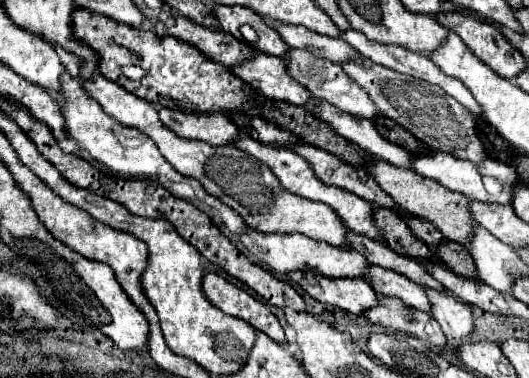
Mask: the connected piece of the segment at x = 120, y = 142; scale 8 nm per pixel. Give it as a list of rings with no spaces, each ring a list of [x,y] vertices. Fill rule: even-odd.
[[[68,72],[62,74],[62,100],[60,100],[60,106],[62,106],[62,114],[66,118],[66,128],[68,128],[68,138],[76,140],[84,150],[90,152],[92,158],[96,158],[98,162],[106,164],[108,168],[112,168],[114,172],[120,172],[124,176],[156,176],[156,178],[166,178],[170,182],[188,182],[194,192],[196,192],[196,198],[206,202],[208,206],[212,208],[218,208],[226,228],[232,232],[232,234],[244,234],[246,232],[246,224],[244,220],[230,208],[226,206],[224,202],[220,202],[218,198],[214,198],[212,194],[208,194],[202,184],[194,178],[186,178],[182,174],[178,174],[178,170],[174,170],[166,160],[164,156],[160,154],[158,146],[152,142],[152,138],[148,138],[144,132],[136,130],[136,128],[128,128],[120,122],[116,122],[112,116],[108,116],[100,104],[96,104],[96,100],[92,96],[88,96],[88,92],[84,90],[82,82],[72,78]]]

